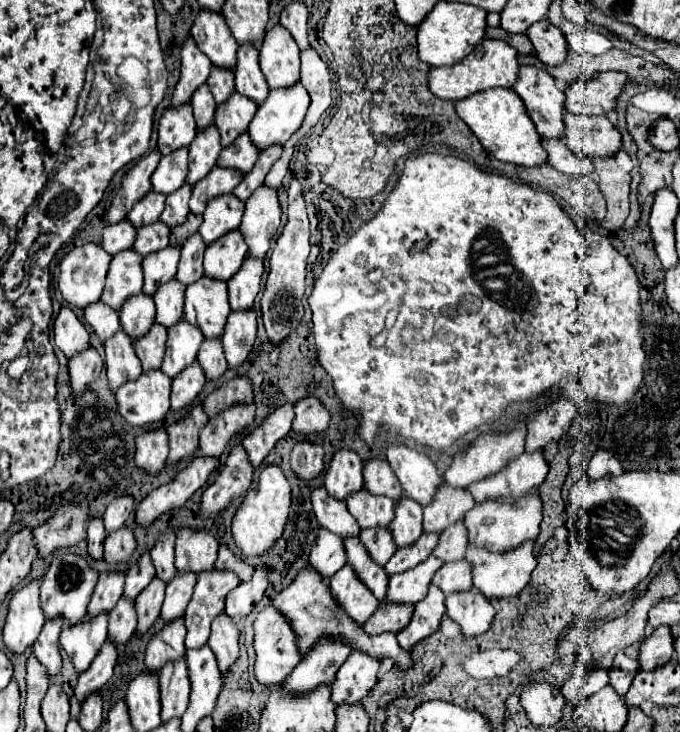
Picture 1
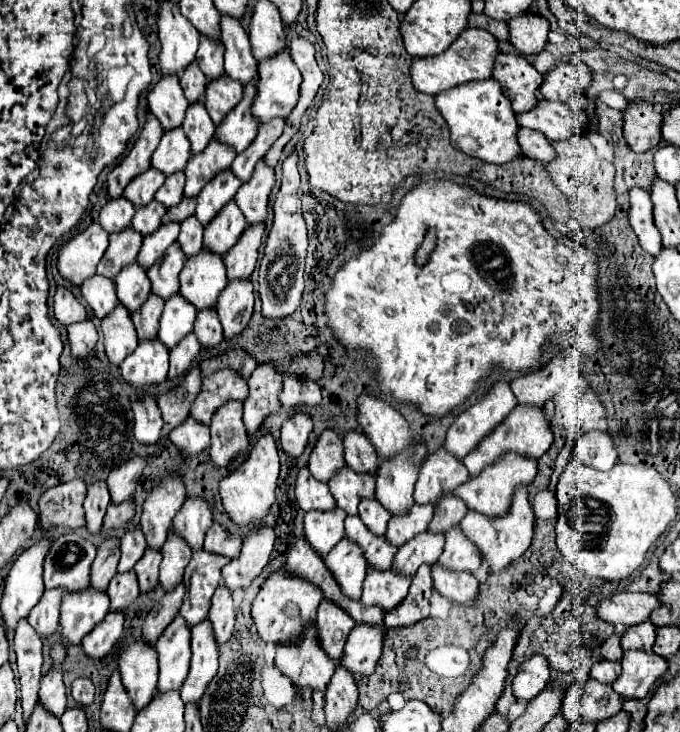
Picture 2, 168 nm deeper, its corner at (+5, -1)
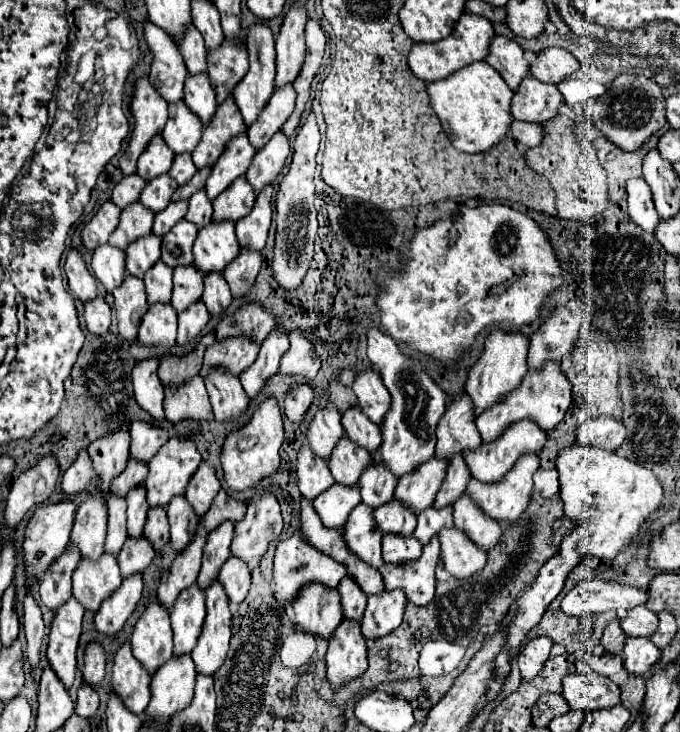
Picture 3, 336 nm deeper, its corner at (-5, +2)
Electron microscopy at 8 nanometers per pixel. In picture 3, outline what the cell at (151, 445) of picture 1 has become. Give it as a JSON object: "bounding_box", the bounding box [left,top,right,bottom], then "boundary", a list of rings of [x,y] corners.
{"bounding_box":[131,357,165,421],"boundary":[[[151,357],[145,361],[137,361],[133,367],[131,379],[133,379],[133,389],[135,389],[135,399],[137,403],[151,413],[157,421],[165,419],[163,413],[163,383],[157,377],[157,367],[159,359]]]}

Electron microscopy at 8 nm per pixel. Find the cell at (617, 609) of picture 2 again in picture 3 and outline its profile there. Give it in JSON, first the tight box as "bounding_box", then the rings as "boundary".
{"bounding_box":[561,579,647,617],"boundary":[[[583,579],[565,595],[561,610],[575,617],[607,611],[617,611],[617,615],[623,615],[625,609],[633,609],[637,605],[643,605],[645,601],[647,591],[613,581]]]}

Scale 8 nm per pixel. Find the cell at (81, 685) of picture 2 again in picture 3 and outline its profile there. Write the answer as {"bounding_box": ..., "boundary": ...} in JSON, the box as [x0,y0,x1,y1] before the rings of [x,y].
{"bounding_box":[83,641,105,685],"boundary":[[[91,641],[85,645],[85,665],[83,665],[83,679],[91,685],[97,685],[105,677],[105,649],[99,641]]]}

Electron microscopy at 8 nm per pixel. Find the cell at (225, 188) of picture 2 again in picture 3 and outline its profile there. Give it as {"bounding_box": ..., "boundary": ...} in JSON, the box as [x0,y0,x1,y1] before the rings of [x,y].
{"bounding_box":[207,133,255,199],"boundary":[[[241,133],[239,137],[231,139],[227,143],[227,149],[219,155],[219,161],[211,167],[211,175],[207,177],[207,195],[209,199],[215,199],[221,191],[225,191],[231,181],[235,181],[239,175],[243,175],[255,155],[253,145],[247,141],[247,133]]]}

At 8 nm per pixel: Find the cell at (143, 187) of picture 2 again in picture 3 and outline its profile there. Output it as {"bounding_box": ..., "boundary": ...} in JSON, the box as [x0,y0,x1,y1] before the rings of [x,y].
{"bounding_box":[137,133,175,181],"boundary":[[[159,133],[149,141],[145,151],[141,153],[141,157],[137,161],[137,173],[149,181],[161,173],[167,173],[173,165],[173,157],[175,157],[175,153],[171,153],[171,149],[167,147],[167,143],[163,141],[163,137]]]}

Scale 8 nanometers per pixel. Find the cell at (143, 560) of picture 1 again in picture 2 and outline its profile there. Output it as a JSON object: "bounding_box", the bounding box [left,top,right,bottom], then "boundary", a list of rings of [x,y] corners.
{"bounding_box":[119,528,147,572],"boundary":[[[131,528],[127,530],[127,534],[121,538],[121,560],[119,560],[119,572],[131,572],[137,564],[137,560],[141,560],[141,556],[145,554],[147,544],[145,544],[145,536],[141,532],[141,528]]]}

